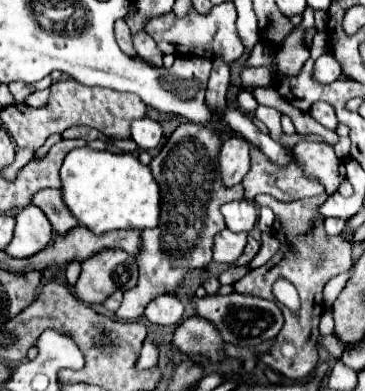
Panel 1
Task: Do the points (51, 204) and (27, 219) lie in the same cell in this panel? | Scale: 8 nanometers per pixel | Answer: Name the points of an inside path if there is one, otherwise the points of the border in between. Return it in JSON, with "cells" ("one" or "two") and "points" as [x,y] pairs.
{"cells":"two","points":[[32,204],[38,205],[43,210],[43,213],[45,213],[45,215],[49,218],[52,228],[54,229],[55,235]]}

